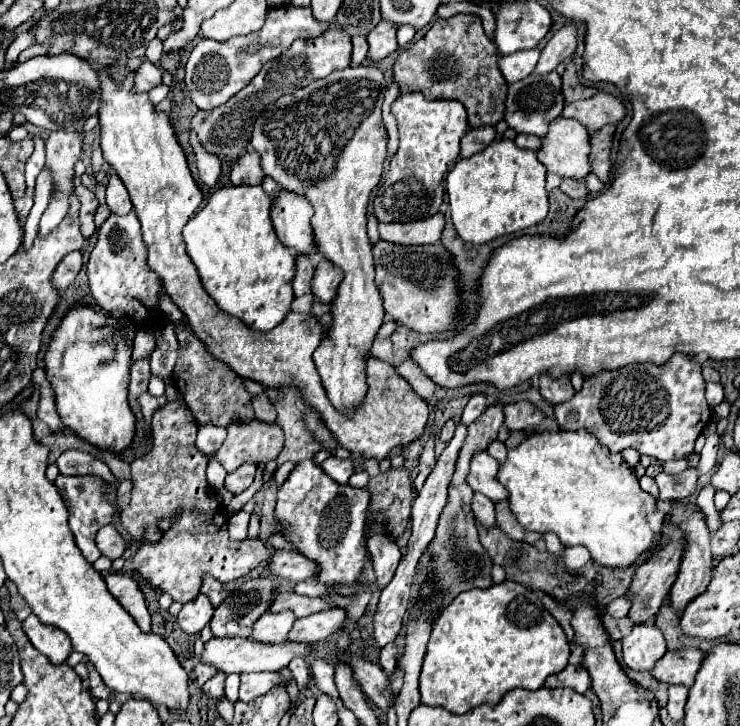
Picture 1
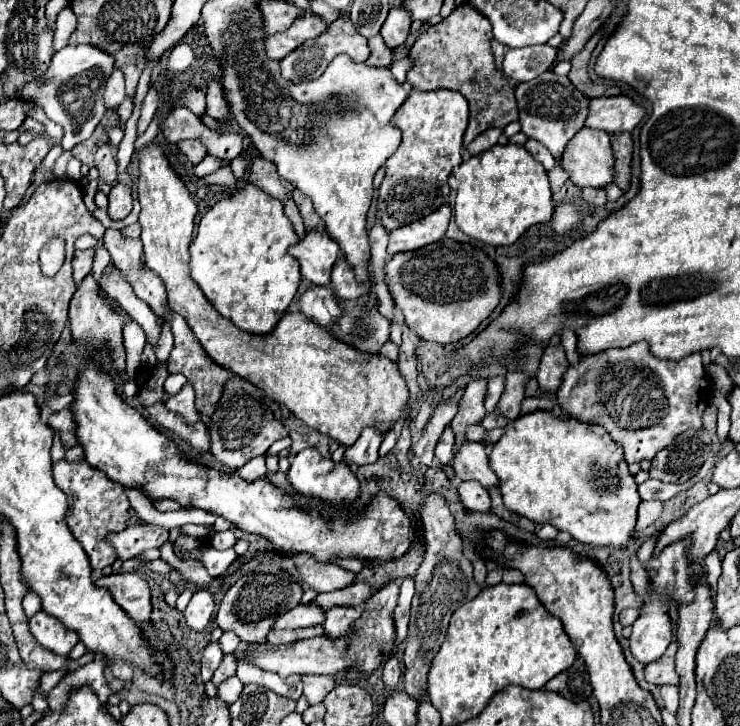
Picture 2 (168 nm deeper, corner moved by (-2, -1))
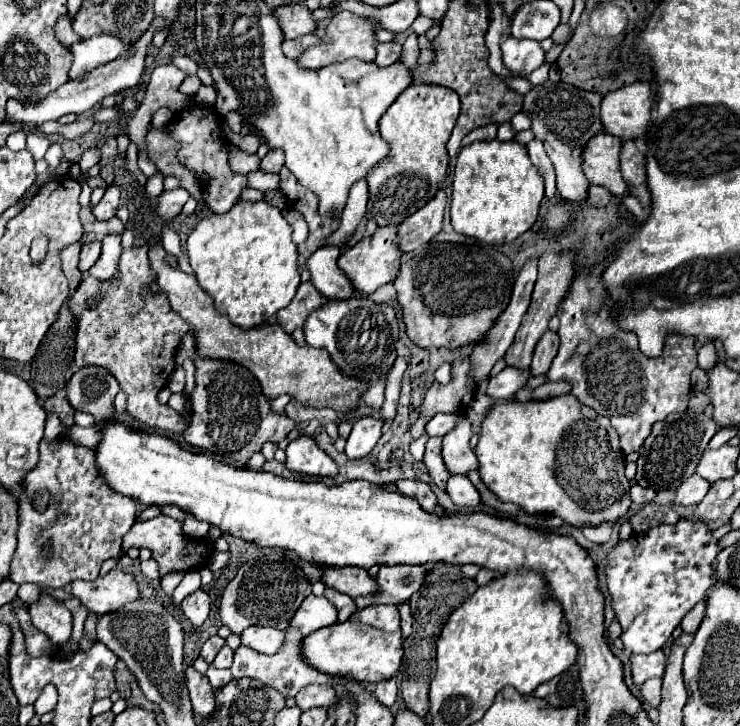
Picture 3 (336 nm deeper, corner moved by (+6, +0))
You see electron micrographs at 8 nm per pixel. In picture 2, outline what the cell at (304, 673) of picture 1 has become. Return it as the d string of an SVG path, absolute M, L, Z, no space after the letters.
M303 675L303 685L305 685L303 695L307 697L307 701L311 705L315 705L315 703L321 703L327 697L327 693L335 689L335 677L331 677L331 675L325 675L325 677Z

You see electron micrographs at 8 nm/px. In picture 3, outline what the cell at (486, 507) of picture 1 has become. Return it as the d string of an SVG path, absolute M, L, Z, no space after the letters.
M449 476L447 494L451 496L453 504L457 504L457 506L475 508L481 502L477 488L471 484L471 480L467 476Z

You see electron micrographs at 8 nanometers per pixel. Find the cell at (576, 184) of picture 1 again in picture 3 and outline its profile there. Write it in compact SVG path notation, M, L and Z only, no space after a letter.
M589 186L589 192L587 192L587 202L591 204L591 206L597 206L597 208L603 208L603 206L607 206L609 202L611 202L611 194L605 190L605 188L601 188L601 186Z

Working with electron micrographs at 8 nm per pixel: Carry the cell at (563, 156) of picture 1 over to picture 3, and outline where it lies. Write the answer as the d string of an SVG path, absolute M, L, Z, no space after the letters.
M599 132L585 144L581 152L581 170L585 178L591 184L607 188L613 196L629 194L627 184L619 172L619 162L617 162L619 148L621 148L619 138Z

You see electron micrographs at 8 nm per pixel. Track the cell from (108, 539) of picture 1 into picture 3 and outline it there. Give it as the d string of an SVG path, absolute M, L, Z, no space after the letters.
M161 514L153 520L137 520L133 524L133 528L123 536L123 544L121 544L121 550L127 552L131 546L137 546L137 548L149 548L153 552L153 558L159 562L159 568L161 568L161 576L167 574L167 572L185 572L185 570L195 570L199 564L201 568L209 564L209 558L211 558L211 552L205 544L205 540L193 540L193 538L185 538L183 534L183 528L181 528L181 522Z

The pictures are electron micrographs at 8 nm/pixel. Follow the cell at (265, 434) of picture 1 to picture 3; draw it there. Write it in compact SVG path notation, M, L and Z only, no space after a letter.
M195 358L195 366L197 386L191 394L191 422L183 434L189 444L213 454L229 454L235 462L247 464L249 456L259 452L267 440L277 444L295 428L295 422L285 414L271 412L269 400L247 368L229 360L209 358Z

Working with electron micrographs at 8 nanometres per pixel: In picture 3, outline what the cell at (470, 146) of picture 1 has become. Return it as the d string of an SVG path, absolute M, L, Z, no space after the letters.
M487 124L487 126L481 126L481 128L475 128L473 132L469 132L463 140L463 146L469 146L473 144L475 140L495 140L495 134L497 134L497 126L493 124Z

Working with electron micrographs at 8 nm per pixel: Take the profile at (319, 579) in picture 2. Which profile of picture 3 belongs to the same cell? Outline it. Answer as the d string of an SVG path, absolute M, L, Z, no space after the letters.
M325 566L323 574L321 574L321 582L327 588L337 588L339 592L357 598L357 596L365 596L377 590L375 580L367 574L367 570L357 568L357 566Z

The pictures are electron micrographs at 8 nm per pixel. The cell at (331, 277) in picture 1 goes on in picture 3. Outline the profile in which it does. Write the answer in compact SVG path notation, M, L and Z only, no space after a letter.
M379 228L373 236L365 236L361 242L357 242L353 248L345 250L339 256L337 262L339 270L349 278L349 282L353 284L355 292L359 292L359 296L369 296L379 286L395 280L399 272L399 260L401 260L401 252L395 244L395 232L397 228Z

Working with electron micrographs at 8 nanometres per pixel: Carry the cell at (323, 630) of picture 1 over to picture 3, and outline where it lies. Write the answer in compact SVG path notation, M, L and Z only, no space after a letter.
M249 628L241 634L241 642L261 654L275 654L285 642L285 630L277 628Z

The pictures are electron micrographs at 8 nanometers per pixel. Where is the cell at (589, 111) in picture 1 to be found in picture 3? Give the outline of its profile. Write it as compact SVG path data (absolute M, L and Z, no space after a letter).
M635 82L609 92L601 100L601 124L607 134L621 140L633 140L647 130L651 112L651 88L645 82Z

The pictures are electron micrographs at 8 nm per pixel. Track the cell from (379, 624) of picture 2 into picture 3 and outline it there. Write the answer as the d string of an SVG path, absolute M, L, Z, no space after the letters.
M367 606L357 610L347 622L331 624L305 636L301 640L301 656L311 668L323 674L377 684L397 674L403 658L401 640L397 606Z

